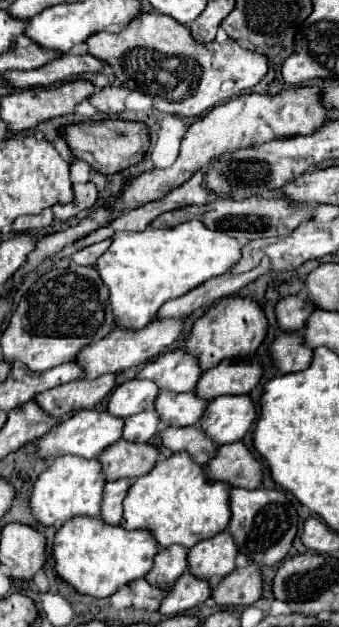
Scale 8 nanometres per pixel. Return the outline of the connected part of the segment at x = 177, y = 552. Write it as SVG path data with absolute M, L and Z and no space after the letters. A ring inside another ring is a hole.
M184 546L162 548L154 558L154 568L146 574L146 580L154 586L172 586L188 570L188 550Z

